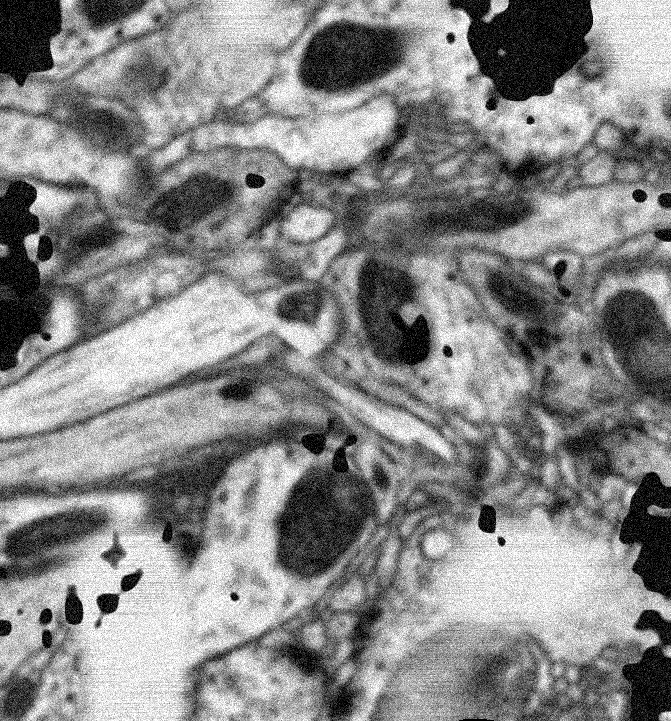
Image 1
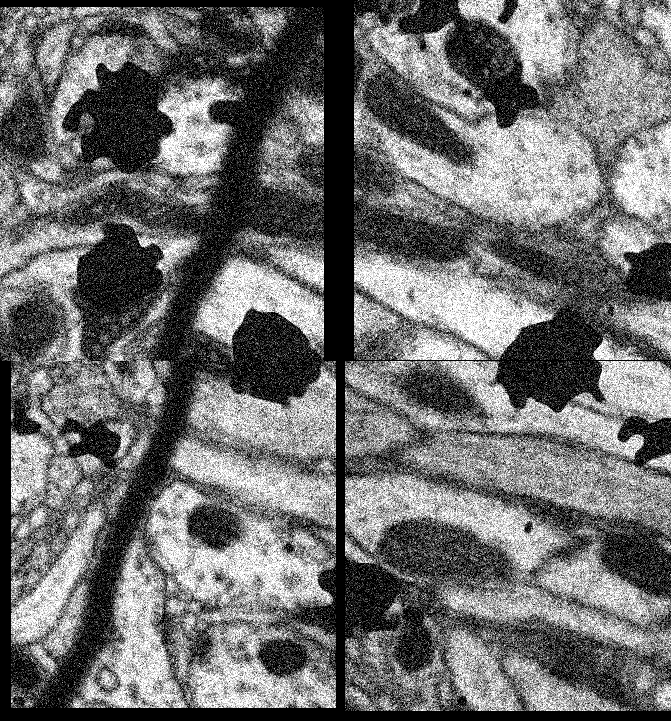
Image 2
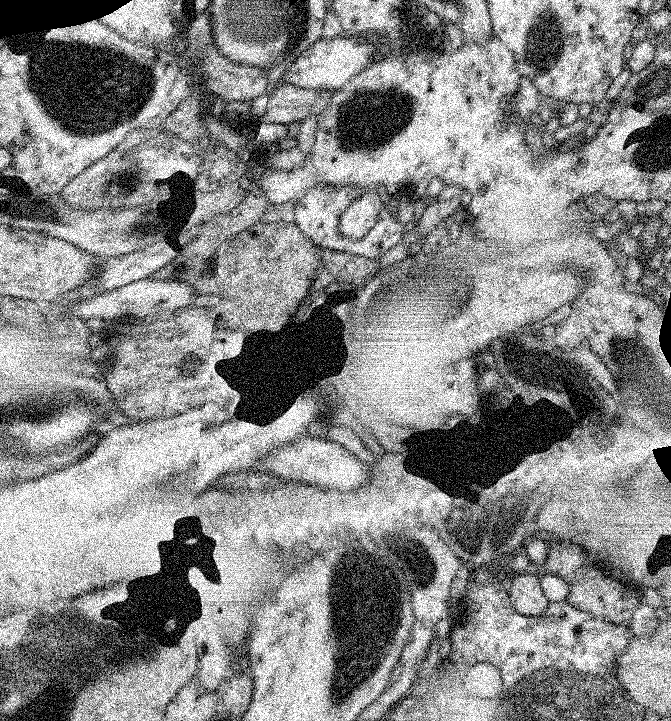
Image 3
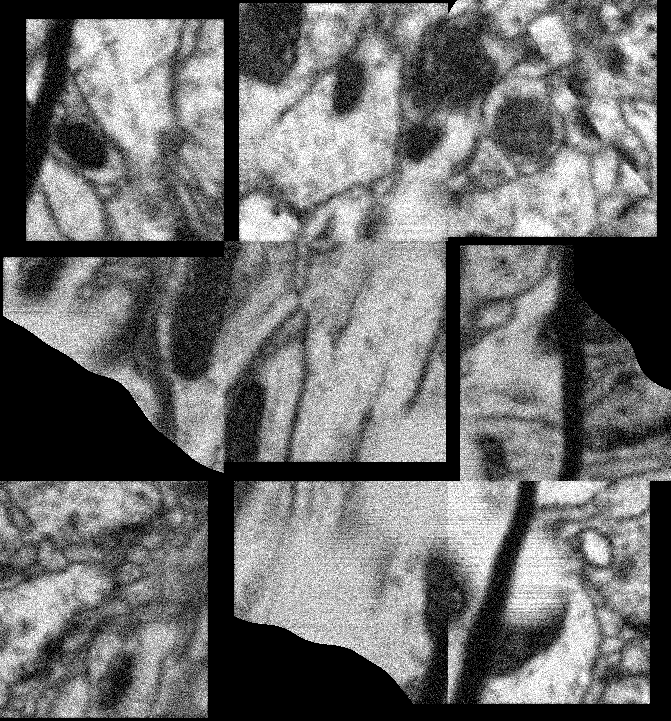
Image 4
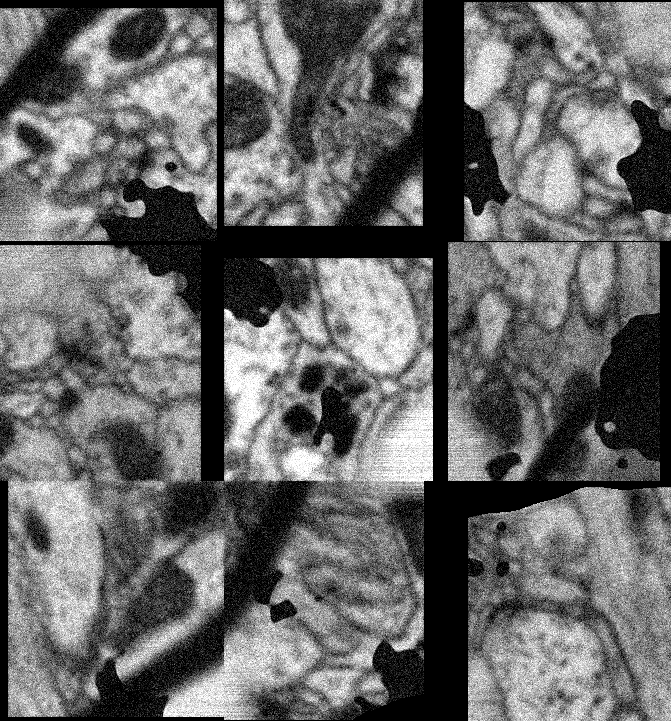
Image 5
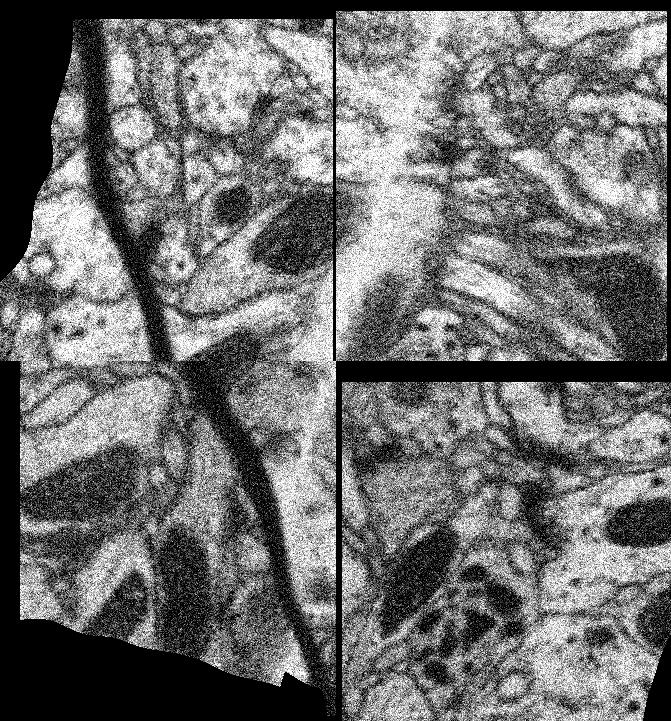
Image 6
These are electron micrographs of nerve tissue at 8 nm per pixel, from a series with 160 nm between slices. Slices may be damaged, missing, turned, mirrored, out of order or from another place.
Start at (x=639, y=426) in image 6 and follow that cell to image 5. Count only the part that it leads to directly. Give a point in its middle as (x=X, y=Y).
(x=615, y=146)

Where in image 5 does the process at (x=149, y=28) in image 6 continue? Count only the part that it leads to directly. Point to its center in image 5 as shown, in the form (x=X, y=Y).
(x=85, y=328)

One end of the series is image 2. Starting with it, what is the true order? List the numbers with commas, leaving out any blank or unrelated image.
2, 4, 1, 3, 5, 6

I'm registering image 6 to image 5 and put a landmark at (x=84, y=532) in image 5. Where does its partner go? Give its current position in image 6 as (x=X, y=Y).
(x=96, y=570)

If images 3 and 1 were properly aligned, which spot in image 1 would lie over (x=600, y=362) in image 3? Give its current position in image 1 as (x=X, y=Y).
(x=598, y=314)

